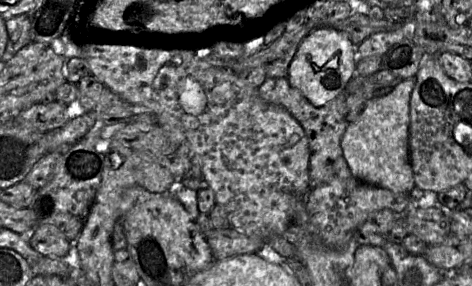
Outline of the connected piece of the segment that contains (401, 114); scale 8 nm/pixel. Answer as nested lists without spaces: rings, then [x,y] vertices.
[[[415,77],[402,80],[388,94],[368,101],[358,117],[348,124],[341,148],[352,175],[358,180],[399,194],[409,194],[414,189],[409,151],[410,99],[414,86]]]

